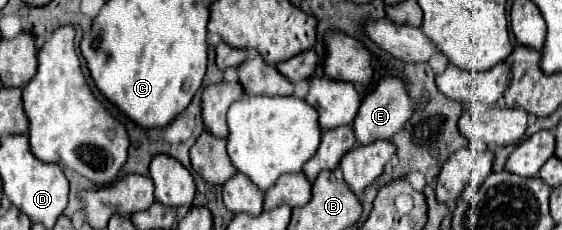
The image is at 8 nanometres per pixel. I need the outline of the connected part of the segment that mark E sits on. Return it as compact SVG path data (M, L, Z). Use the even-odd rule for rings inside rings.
M384 75L380 77L378 85L362 99L358 115L354 119L354 133L360 145L368 145L376 139L390 139L392 135L396 135L398 131L404 129L404 125L410 121L414 111L414 99L410 99L406 81L398 75Z

